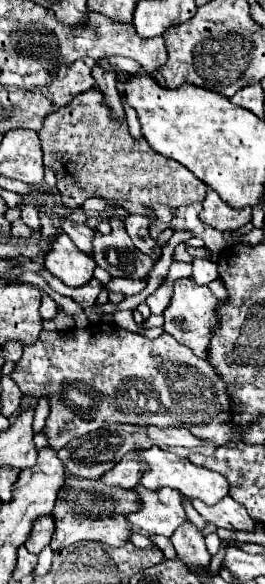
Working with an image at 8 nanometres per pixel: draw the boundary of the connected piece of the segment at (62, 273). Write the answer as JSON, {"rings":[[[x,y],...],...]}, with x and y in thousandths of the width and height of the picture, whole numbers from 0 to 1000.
{"rings":[[[242,397],[196,414],[196,425],[166,445],[174,445],[166,449],[174,462],[272,493],[302,493],[332,486],[362,459],[355,442],[332,435],[309,435],[309,428],[294,428],[264,414],[264,408],[249,408]]]}

